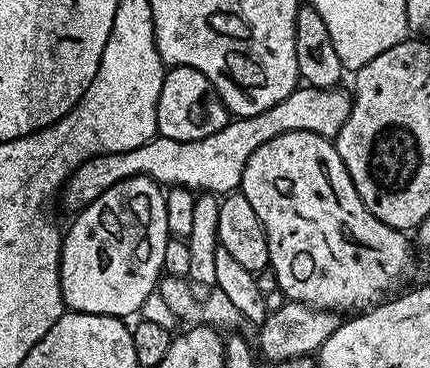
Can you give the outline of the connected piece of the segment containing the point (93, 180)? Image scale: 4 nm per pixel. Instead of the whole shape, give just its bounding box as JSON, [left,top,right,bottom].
[62,85,352,211]

